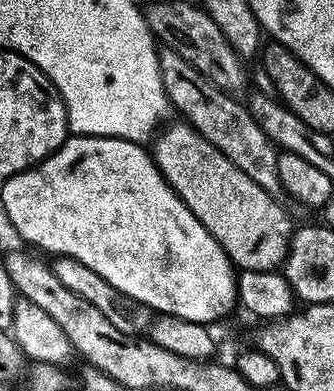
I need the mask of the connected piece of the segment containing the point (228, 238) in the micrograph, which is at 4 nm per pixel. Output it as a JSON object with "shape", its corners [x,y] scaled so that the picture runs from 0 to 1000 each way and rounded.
{"shape":[[[569,317],[512,325],[476,358],[458,368],[458,402],[479,440],[494,450],[494,460],[524,483],[530,501],[614,573],[626,604],[662,624],[662,634],[677,645],[680,657],[719,693],[734,691],[817,691],[832,693],[856,673],[859,652],[871,642],[871,609],[877,601],[877,575],[871,558],[847,540],[847,527],[832,514],[826,499],[793,491],[781,471],[746,460],[686,399],[650,389],[626,358],[614,358],[584,335]]]}

